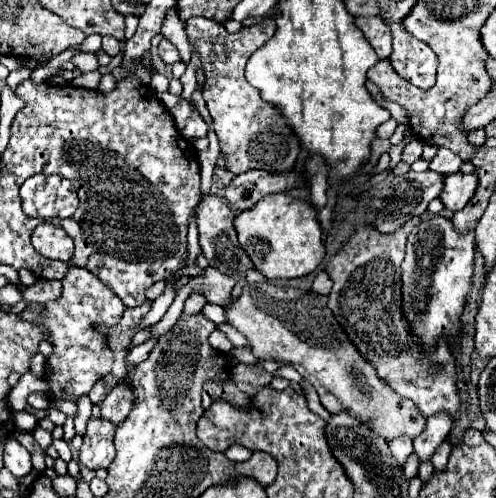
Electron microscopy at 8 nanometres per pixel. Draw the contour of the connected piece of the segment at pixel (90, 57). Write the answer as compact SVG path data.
M80 52L80 54L72 56L72 64L74 64L82 74L92 72L92 70L98 70L98 66L100 66L96 54L88 54L88 52Z

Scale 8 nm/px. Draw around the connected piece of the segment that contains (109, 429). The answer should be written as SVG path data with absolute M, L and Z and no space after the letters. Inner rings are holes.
M90 418L88 430L84 434L84 444L80 448L80 464L98 470L106 468L114 460L114 430L112 422L102 418Z

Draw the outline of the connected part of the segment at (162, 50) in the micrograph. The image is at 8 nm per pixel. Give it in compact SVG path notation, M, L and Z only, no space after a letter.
M162 40L162 42L160 42L160 46L158 46L158 56L160 56L166 64L174 64L174 62L180 60L180 56L178 56L178 52L176 52L176 46L174 46L172 42L168 42L168 40Z

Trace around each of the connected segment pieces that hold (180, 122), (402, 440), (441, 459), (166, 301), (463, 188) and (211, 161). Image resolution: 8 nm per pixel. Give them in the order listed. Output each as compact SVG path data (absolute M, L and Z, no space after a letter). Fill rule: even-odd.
M180 98L178 106L174 106L174 108L170 110L170 114L172 114L172 118L174 118L176 126L180 128L180 126L184 126L186 118L192 114L192 106L190 106L190 102L188 102L186 98Z
M400 436L400 438L392 440L392 454L396 456L396 460L400 460L400 464L404 464L404 460L408 458L408 454L412 450L414 450L414 446L412 446L410 436Z
M446 438L444 444L440 444L440 446L436 448L436 454L432 456L432 464L434 464L434 470L436 470L436 472L444 470L446 462L448 462L448 456L450 456L450 450L452 450L452 446L450 446L450 438Z
M172 282L170 286L166 286L164 294L152 302L152 310L142 318L138 330L144 330L146 326L156 324L156 322L166 314L166 310L170 308L170 304L172 304L172 300L174 300L174 288L176 288L176 282Z
M462 172L446 174L444 188L438 198L448 210L456 212L468 204L468 200L474 196L476 186L478 186L478 178L474 174L462 174Z
M213 128L207 133L209 140L208 150L200 152L200 166L202 166L202 192L200 196L204 198L204 194L210 194L210 186L212 186L212 176L214 176L214 166L216 160L220 156L220 148L218 148L218 138Z

